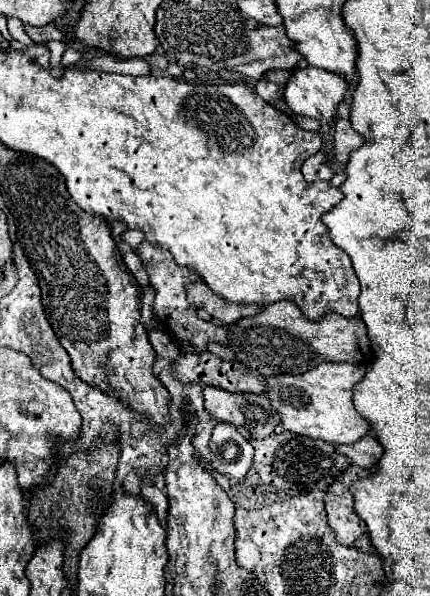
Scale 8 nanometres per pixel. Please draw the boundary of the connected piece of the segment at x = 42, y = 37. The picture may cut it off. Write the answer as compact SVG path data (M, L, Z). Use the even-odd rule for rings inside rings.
M24 26L24 30L26 30L26 34L36 42L36 44L46 44L46 42L50 42L48 40L48 36L50 36L50 28L48 26L42 26L42 28L34 28L34 26Z

